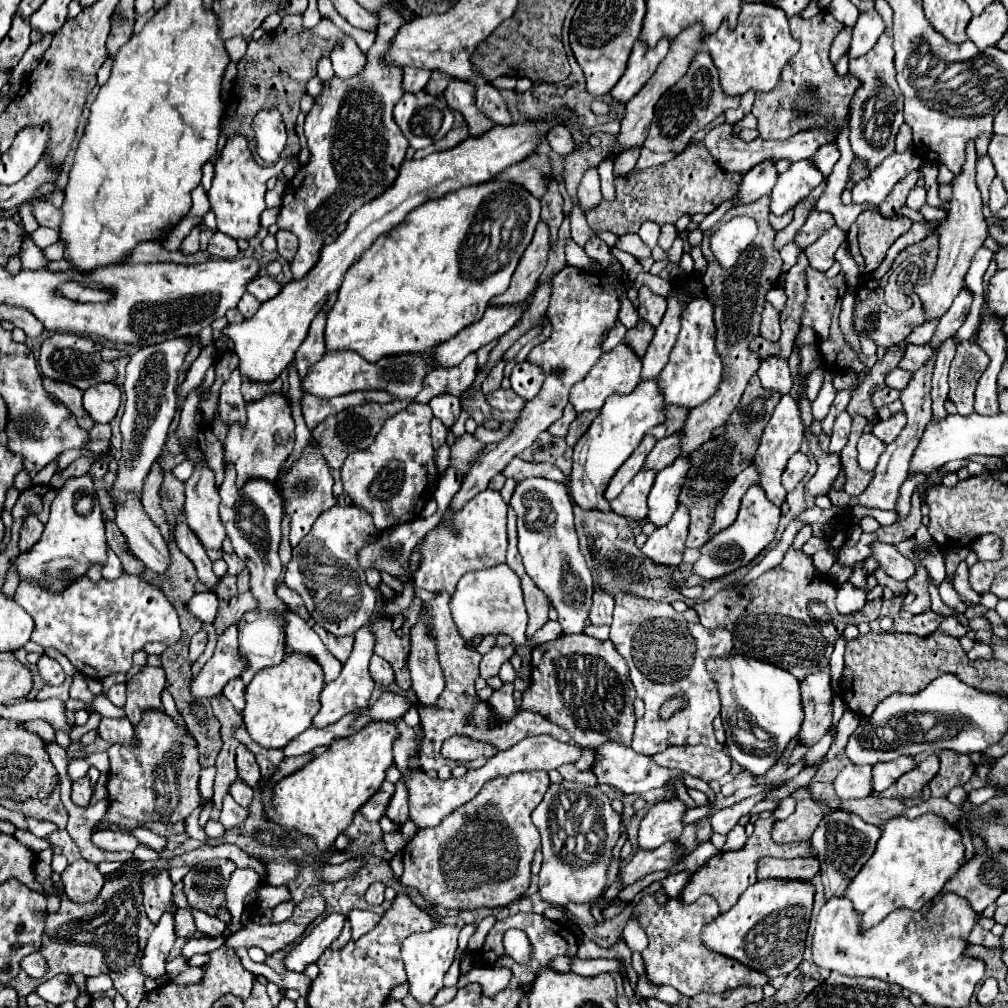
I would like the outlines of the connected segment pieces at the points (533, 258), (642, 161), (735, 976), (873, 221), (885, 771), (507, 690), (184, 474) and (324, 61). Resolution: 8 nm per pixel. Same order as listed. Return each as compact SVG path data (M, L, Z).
M540 220L540 224L536 226L536 232L534 232L534 240L526 248L526 252L520 258L520 264L512 276L510 288L504 294L496 296L496 300L492 300L492 304L524 302L534 292L538 278L546 268L548 254L550 254L550 228L544 220Z
M642 148L642 152L640 152L640 158L638 158L638 162L636 162L636 168L650 168L650 166L658 166L658 164L664 164L664 162L668 162L668 160L672 160L676 154L658 154L658 152L652 152L652 150L648 150L648 148Z
M656 892L642 896L632 910L632 918L640 922L650 940L650 944L642 952L648 980L656 986L668 984L688 998L700 992L726 992L738 986L768 984L768 976L764 976L762 972L746 968L738 960L728 960L726 956L720 956L718 952L708 952L708 948L704 948L700 932L718 916L720 910L712 896L700 896L692 904L684 904L680 898L668 898L666 904L658 904Z
M864 210L858 220L856 242L852 242L850 252L860 266L860 272L872 272L872 256L874 250L888 250L896 238L906 234L912 228L912 220L906 216L882 218L874 210Z
M900 756L900 758L896 758L896 760L892 760L892 762L886 762L886 764L876 764L874 766L874 772L872 772L872 788L874 788L874 792L882 792L882 790L886 790L888 786L892 786L902 774L906 774L908 770L912 770L912 768L916 768L916 760L914 760L914 756L910 758L910 756Z
M504 682L502 684L502 688L498 688L492 696L490 696L490 706L492 706L492 710L494 710L494 714L498 716L498 718L512 718L514 714L517 712L517 703L514 699L514 684L510 684L510 682Z
M186 456L186 460L184 460L184 462L180 462L178 466L174 466L172 474L174 474L178 480L186 482L186 480L192 476L192 472L194 472L194 470L196 470L196 462L194 462L194 460L190 460L190 458Z
M329 57L321 58L318 62L317 75L322 81L331 79L334 76L332 63Z

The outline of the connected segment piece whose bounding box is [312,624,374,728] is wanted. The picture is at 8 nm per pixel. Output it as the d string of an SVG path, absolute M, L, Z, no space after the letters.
M366 624L364 628L360 628L356 632L356 644L354 644L354 650L350 654L350 658L346 660L340 676L334 680L334 682L328 682L320 694L320 712L314 716L312 720L312 726L316 728L324 728L336 720L340 720L344 714L356 710L356 708L366 708L368 706L368 700L370 700L370 694L374 690L374 680L370 678L368 674L368 662L372 658L372 648L374 648L374 632L372 632L372 624Z

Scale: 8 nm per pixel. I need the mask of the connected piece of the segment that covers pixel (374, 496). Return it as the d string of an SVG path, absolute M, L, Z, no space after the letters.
M410 402L408 408L386 420L386 426L366 450L348 456L342 466L344 492L352 504L370 512L378 530L416 518L436 492L438 468L430 442L430 418L432 410L428 404Z

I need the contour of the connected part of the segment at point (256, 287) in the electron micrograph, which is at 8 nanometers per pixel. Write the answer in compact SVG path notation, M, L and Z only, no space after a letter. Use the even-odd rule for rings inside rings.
M258 276L256 280L250 280L246 290L250 294L254 294L260 302L264 302L264 300L268 300L268 298L272 298L280 292L280 284L274 282L272 278L268 278L268 276Z

